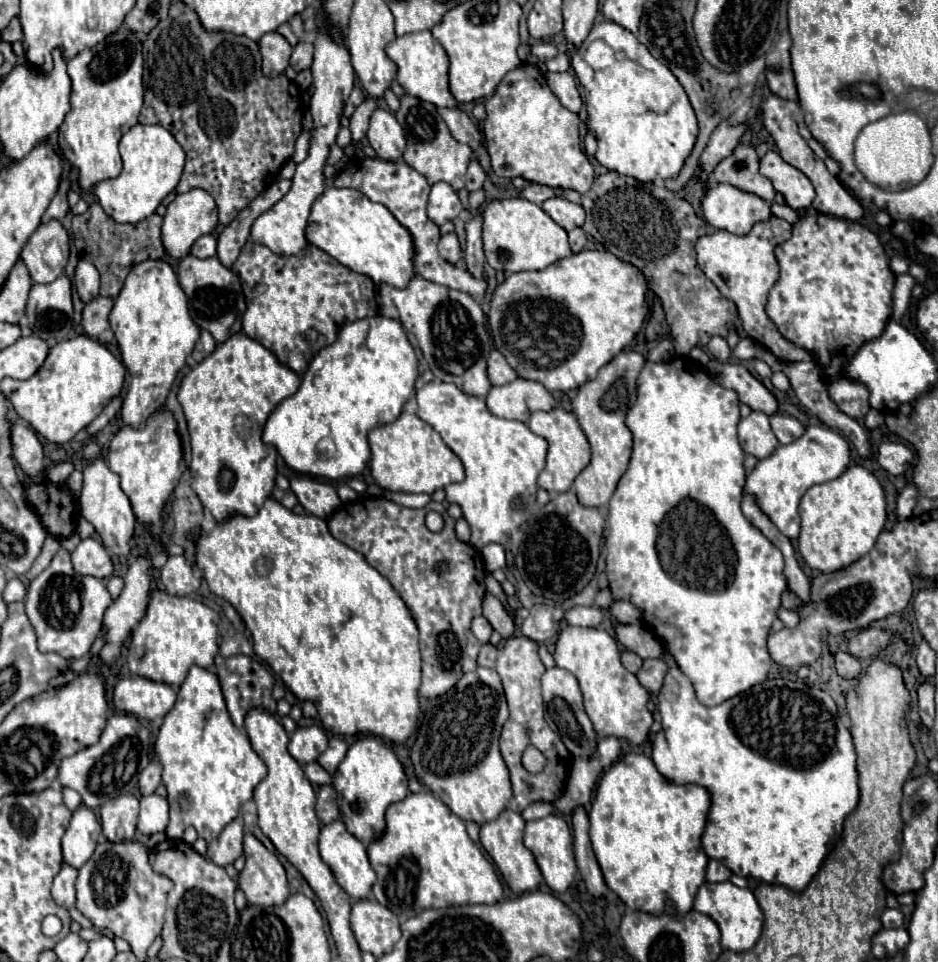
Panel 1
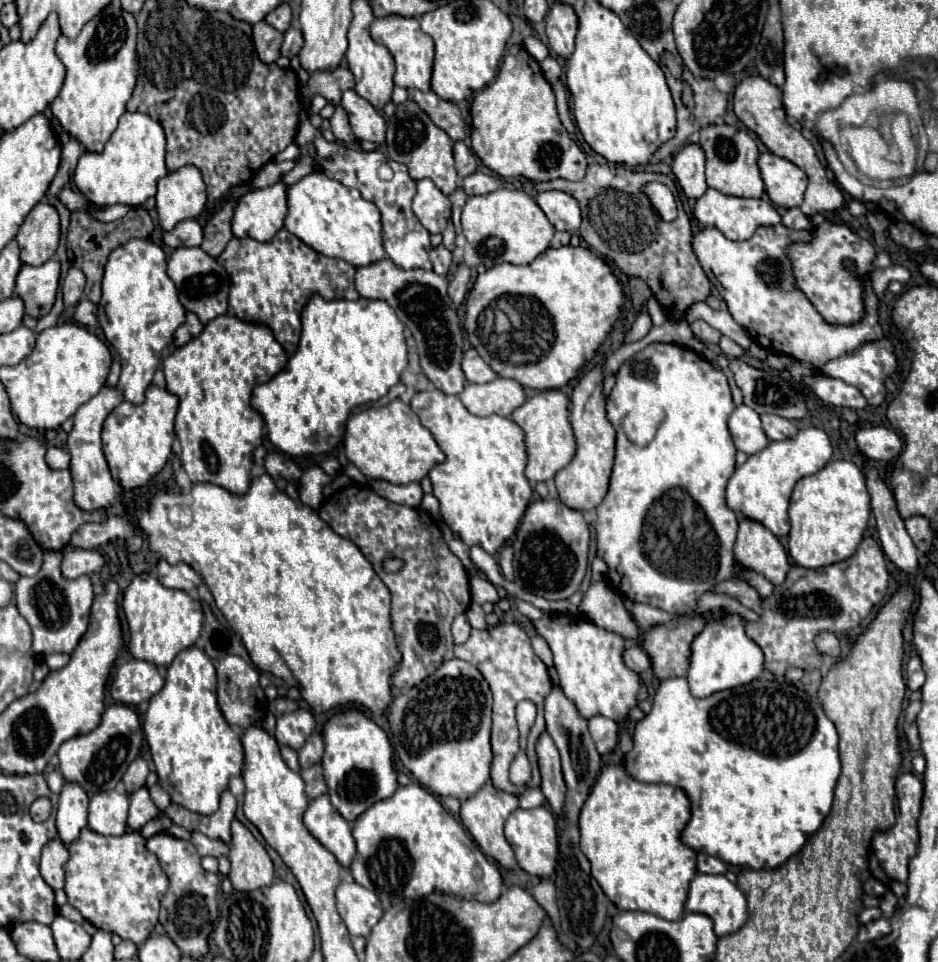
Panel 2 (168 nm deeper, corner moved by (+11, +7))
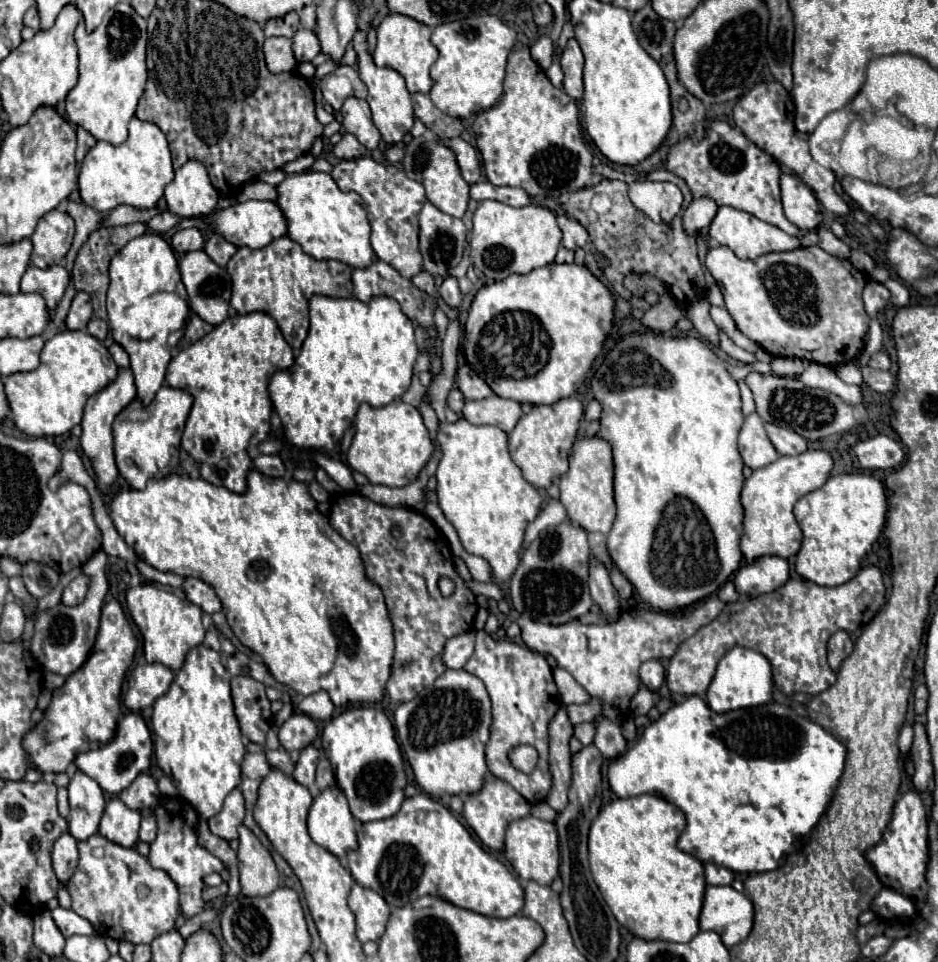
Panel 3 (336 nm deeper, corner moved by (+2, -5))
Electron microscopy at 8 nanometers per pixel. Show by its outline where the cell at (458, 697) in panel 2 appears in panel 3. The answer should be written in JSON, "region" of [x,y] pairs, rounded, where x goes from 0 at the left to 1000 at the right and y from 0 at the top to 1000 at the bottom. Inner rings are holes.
{"region":[[[474,696],[462,713],[449,717],[440,728],[430,730],[421,740],[421,755],[428,769],[428,778],[434,784],[434,790],[442,802],[445,815],[459,827],[472,825],[487,825],[498,827],[515,817],[515,809],[521,802],[517,794],[517,773],[521,769],[521,755],[523,755],[523,728],[517,717],[517,711],[496,699],[496,696]]]}

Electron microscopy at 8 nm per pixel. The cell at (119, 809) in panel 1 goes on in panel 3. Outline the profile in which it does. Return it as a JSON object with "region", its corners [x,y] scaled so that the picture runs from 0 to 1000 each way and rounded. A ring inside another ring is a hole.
{"region":[[[120,830],[108,850],[106,867],[127,879],[142,881],[148,873],[148,854],[150,846],[146,842],[138,842],[127,830]]]}

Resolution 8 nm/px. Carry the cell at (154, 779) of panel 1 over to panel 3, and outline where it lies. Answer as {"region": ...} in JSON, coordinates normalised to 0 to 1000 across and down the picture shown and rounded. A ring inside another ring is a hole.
{"region":[[[155,802],[148,805],[142,811],[142,815],[127,825],[127,830],[133,834],[133,838],[138,838],[140,842],[148,842],[148,844],[155,844],[155,842],[163,840],[163,834],[167,834],[170,827],[172,825],[167,821],[165,811]]]}

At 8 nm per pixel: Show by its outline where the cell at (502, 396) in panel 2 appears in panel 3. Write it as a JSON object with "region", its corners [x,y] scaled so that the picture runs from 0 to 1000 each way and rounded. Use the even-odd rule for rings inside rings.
{"region":[[[521,412],[509,418],[496,418],[494,435],[502,441],[523,441],[543,451],[555,435],[555,420],[549,416],[541,416],[534,412]]]}

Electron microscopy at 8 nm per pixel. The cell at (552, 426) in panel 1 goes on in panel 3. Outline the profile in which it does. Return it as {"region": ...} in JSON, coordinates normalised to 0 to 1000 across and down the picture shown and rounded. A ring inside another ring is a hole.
{"region":[[[600,414],[587,422],[568,422],[566,428],[558,430],[551,439],[551,443],[547,445],[547,449],[541,453],[541,464],[543,464],[543,472],[547,476],[547,480],[555,486],[558,497],[568,503],[570,507],[585,507],[587,501],[592,497],[596,497],[598,493],[602,493],[602,489],[607,486],[607,468],[613,459],[615,447],[617,447],[617,439],[622,435],[622,422],[615,414]]]}

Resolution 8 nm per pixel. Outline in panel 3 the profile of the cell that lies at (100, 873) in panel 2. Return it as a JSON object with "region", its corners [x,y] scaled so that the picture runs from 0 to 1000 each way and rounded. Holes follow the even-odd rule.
{"region":[[[108,867],[84,875],[84,896],[71,917],[78,946],[93,954],[103,969],[120,977],[161,981],[167,971],[187,965],[191,952],[191,927],[174,904],[165,904],[144,881],[131,881]]]}

